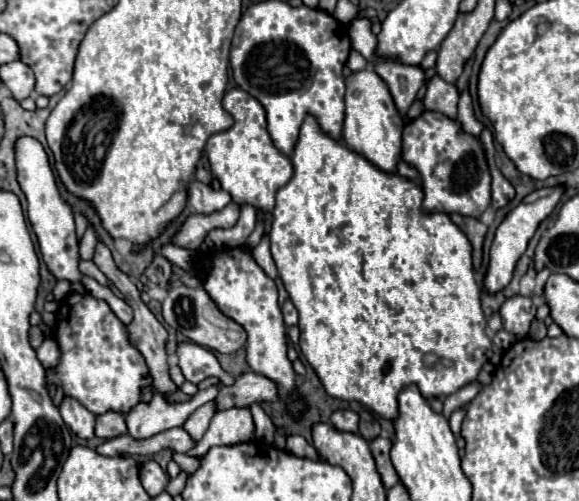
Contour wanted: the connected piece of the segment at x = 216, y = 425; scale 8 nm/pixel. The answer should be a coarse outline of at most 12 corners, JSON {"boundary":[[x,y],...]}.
{"boundary":[[249,407],[217,411],[189,451],[201,457],[215,445],[255,439]]}

